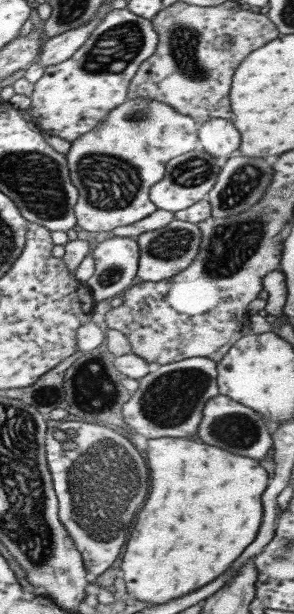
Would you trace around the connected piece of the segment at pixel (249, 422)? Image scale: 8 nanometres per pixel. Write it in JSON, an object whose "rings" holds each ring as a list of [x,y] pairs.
{"rings":[[[216,395],[209,399],[202,408],[202,419],[198,428],[198,437],[206,445],[220,447],[232,455],[252,457],[256,461],[262,461],[266,453],[273,448],[273,439],[268,431],[268,421],[262,419],[260,413],[230,399],[225,395]]]}

